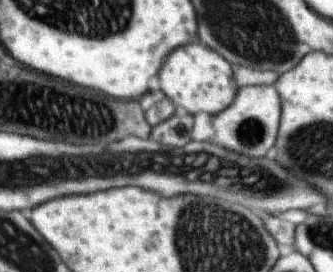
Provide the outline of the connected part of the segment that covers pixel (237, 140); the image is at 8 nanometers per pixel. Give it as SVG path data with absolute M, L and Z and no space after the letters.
M253 85L238 87L232 103L222 111L210 115L210 128L214 135L209 142L220 144L230 152L238 152L250 158L264 156L274 144L278 126L279 99L272 85Z

